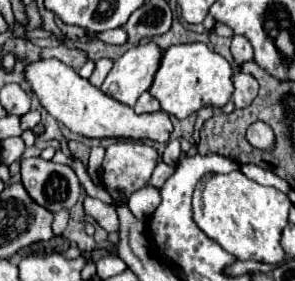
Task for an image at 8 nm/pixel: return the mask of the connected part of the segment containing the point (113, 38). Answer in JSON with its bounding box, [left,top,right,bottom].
[95,29,127,45]

